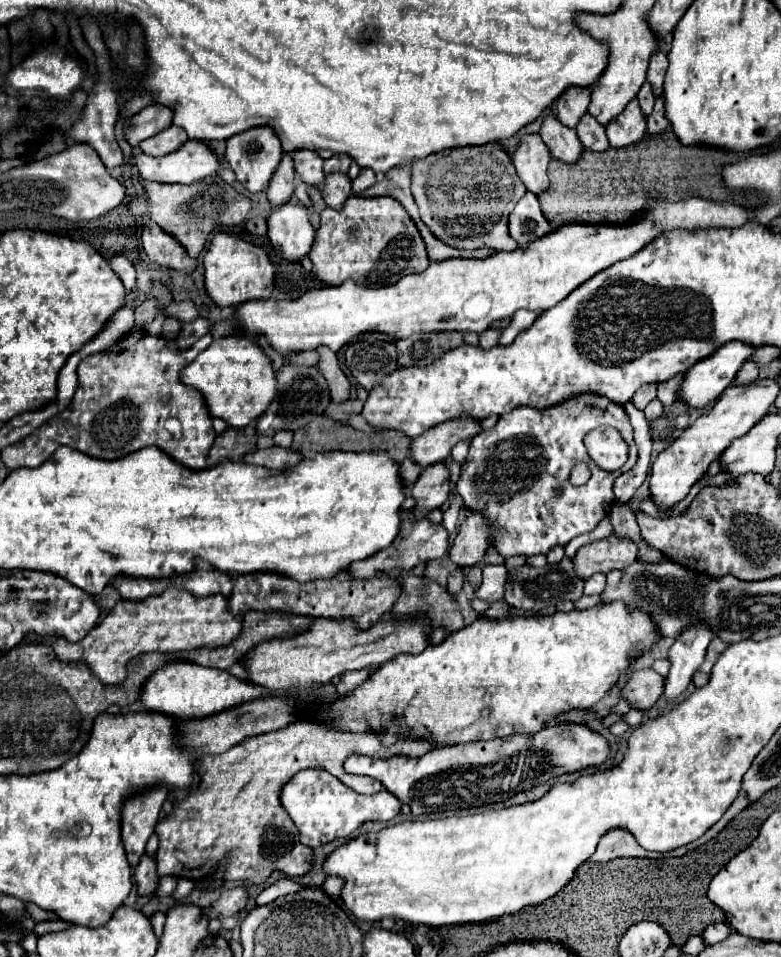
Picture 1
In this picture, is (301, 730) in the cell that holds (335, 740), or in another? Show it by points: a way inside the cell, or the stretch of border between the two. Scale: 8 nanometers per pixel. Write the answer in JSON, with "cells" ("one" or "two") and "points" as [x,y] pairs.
{"cells":"one","points":[[330,741]]}

